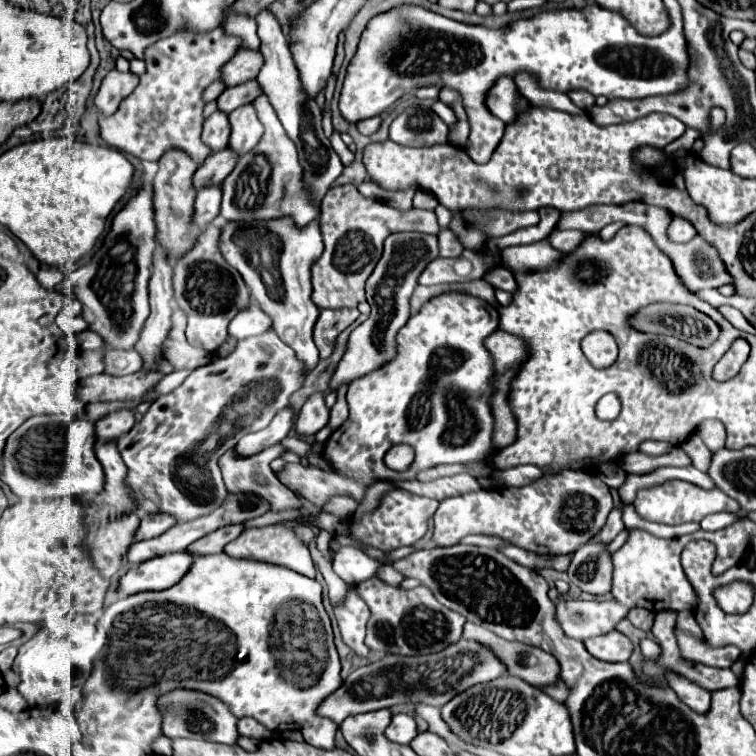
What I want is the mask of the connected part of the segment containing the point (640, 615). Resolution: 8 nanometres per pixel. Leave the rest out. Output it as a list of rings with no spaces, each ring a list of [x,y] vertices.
[[[637,607],[637,609],[631,609],[627,617],[629,617],[629,621],[631,621],[635,627],[639,627],[639,629],[643,629],[643,631],[649,633],[655,615],[653,615],[649,609],[639,609],[639,607]]]

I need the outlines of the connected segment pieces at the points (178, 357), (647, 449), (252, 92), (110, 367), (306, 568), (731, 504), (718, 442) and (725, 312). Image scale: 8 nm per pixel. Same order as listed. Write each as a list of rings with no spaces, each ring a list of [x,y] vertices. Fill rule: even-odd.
[[[173,307],[171,321],[173,321],[171,331],[163,343],[163,357],[173,365],[173,369],[195,369],[199,365],[209,363],[209,353],[191,347],[185,339],[185,325],[187,325],[185,313]]]
[[[643,441],[639,445],[639,451],[645,455],[663,455],[667,451],[671,451],[673,445],[671,443],[663,443],[663,441]]]
[[[255,81],[237,85],[237,87],[229,87],[229,89],[225,89],[225,91],[217,97],[217,109],[219,109],[221,113],[227,113],[227,115],[229,115],[233,109],[251,103],[259,93],[261,93],[261,87],[259,87],[259,83],[255,83]]]
[[[117,349],[105,353],[105,373],[109,375],[129,375],[141,367],[141,355],[135,349]]]
[[[269,525],[269,527],[251,527],[251,529],[245,529],[235,541],[231,541],[227,547],[225,547],[225,553],[235,557],[235,559],[255,559],[255,561],[265,561],[265,563],[273,563],[273,565],[281,565],[281,567],[287,567],[291,571],[297,571],[309,579],[315,579],[315,565],[311,561],[311,555],[309,555],[309,549],[303,541],[297,539],[297,535],[281,525]]]
[[[677,479],[665,481],[661,485],[639,489],[633,505],[635,505],[635,511],[639,513],[639,517],[649,519],[649,521],[657,521],[657,523],[665,523],[665,525],[681,525],[681,523],[689,523],[689,521],[699,523],[703,517],[707,517],[711,513],[739,511],[739,503],[735,499],[731,499],[729,495],[725,495],[723,491],[719,491],[719,489],[705,491],[693,483],[677,481]]]
[[[701,423],[701,427],[697,427],[697,431],[711,453],[725,447],[725,427],[721,423]]]
[[[721,305],[721,307],[717,307],[717,311],[721,311],[721,315],[723,315],[733,327],[737,327],[737,329],[741,329],[741,331],[747,331],[747,333],[753,333],[753,335],[755,335],[755,329],[749,325],[749,321],[747,321],[735,307]]]

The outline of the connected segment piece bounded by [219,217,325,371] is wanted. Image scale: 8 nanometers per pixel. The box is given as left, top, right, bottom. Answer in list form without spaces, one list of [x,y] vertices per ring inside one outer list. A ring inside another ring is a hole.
[[[279,217],[273,221],[273,229],[277,231],[277,235],[281,235],[281,243],[285,243],[285,251],[281,251],[281,279],[285,283],[283,299],[271,299],[271,295],[265,289],[265,283],[261,283],[261,275],[257,275],[257,271],[253,271],[253,267],[245,263],[245,255],[241,255],[241,249],[237,247],[237,243],[233,243],[233,231],[237,231],[237,223],[229,221],[221,227],[219,251],[225,257],[225,261],[241,273],[251,295],[257,297],[261,309],[273,319],[273,327],[279,339],[295,351],[297,359],[301,359],[301,363],[305,365],[305,371],[311,371],[319,361],[319,351],[313,343],[313,325],[317,321],[319,307],[311,301],[311,267],[323,255],[323,247],[325,247],[319,229],[319,217],[305,227],[297,227],[291,217]]]

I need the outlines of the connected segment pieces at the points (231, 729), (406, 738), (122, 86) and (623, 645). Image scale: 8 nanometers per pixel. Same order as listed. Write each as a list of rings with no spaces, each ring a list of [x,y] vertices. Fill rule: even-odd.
[[[185,689],[171,691],[169,695],[161,697],[161,713],[165,715],[163,733],[171,739],[187,737],[187,739],[203,739],[203,741],[213,741],[213,743],[225,743],[225,745],[233,745],[239,739],[237,717],[233,717],[229,713],[229,709],[219,699],[213,699],[211,695],[185,691]]]
[[[393,715],[389,727],[385,729],[385,737],[393,743],[401,743],[401,745],[407,745],[413,737],[417,735],[417,729],[415,729],[415,721],[411,715]]]
[[[117,69],[109,71],[93,97],[93,105],[103,113],[103,115],[113,115],[119,107],[119,103],[137,87],[139,77],[129,73],[121,73]]]
[[[611,631],[607,635],[597,635],[591,639],[585,639],[585,647],[593,657],[597,657],[601,661],[613,661],[613,663],[627,661],[633,651],[631,641],[619,631]]]

